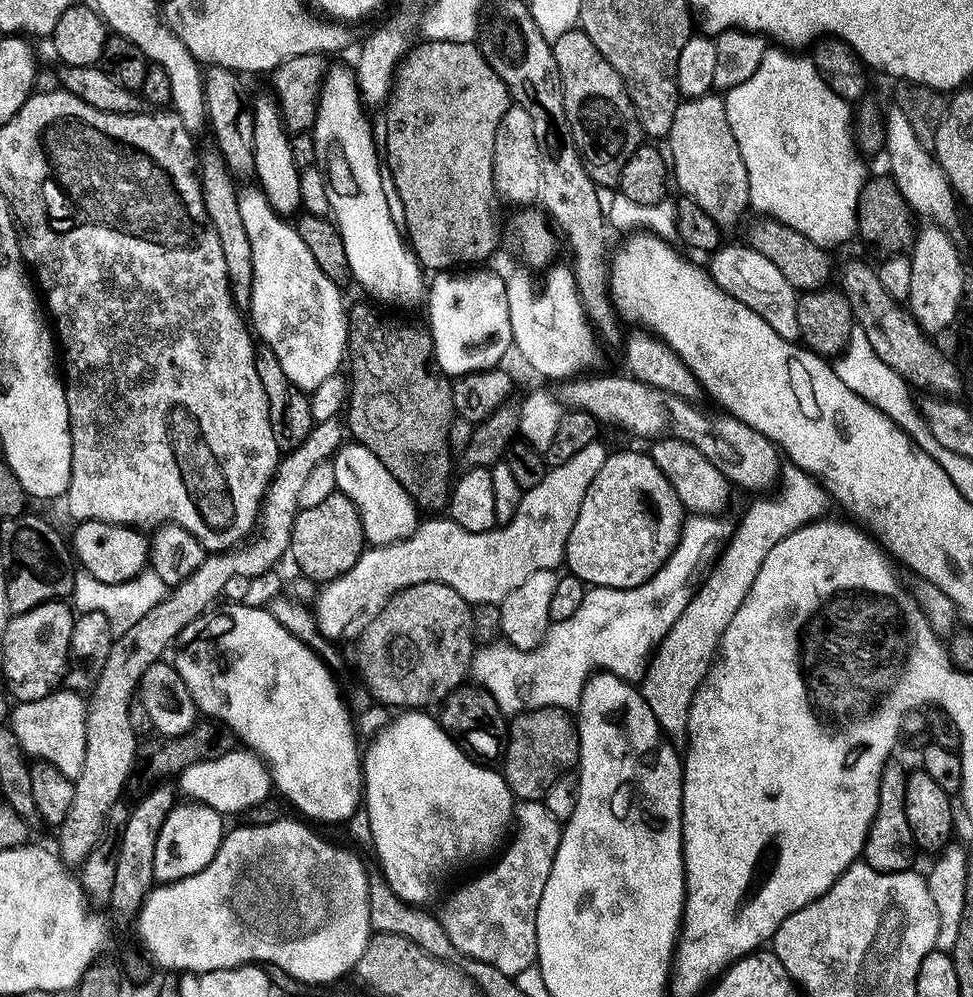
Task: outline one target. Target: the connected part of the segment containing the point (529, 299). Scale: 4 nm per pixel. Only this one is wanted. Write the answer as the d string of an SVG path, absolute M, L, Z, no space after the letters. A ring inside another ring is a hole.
M567 267L551 268L547 269L548 277L544 280L541 292L524 272L507 273L504 285L515 351L520 351L521 358L538 375L563 382L588 370L583 368L590 367L599 358L601 345L584 313L571 271Z

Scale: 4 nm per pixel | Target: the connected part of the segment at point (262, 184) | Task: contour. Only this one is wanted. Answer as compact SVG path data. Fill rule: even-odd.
M265 94L265 96L259 99L256 98L253 101L253 114L255 162L253 175L255 179L260 179L258 187L270 202L272 209L279 216L285 218L295 217L302 208L300 203L302 198L302 190L300 189L301 169L296 167L294 154L290 154L292 142L283 121L281 109L277 106L275 97Z

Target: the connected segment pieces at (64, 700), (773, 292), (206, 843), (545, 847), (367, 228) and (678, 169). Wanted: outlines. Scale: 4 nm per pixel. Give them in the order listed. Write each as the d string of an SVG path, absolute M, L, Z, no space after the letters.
M57 690L46 698L17 703L10 716L10 728L16 732L18 742L29 757L52 764L62 774L75 778L84 765L88 710L85 697L64 691Z
M732 244L729 248L721 246L711 253L710 275L713 282L723 292L742 302L742 306L754 310L754 314L758 314L758 318L762 318L762 322L766 322L770 330L774 330L774 334L793 342L799 341L801 337L798 324L797 289L792 288L790 282L786 282L782 270L778 270L778 266L770 262L770 258L758 254L758 250L740 244Z
M180 802L176 807L171 808L162 822L162 830L158 830L158 842L154 845L154 877L160 884L172 884L175 880L190 878L198 874L218 854L218 846L223 842L226 835L224 828L225 817L215 812L206 804L195 802Z
M521 800L515 805L514 835L499 853L500 861L489 872L484 872L481 876L474 877L469 884L462 885L441 906L440 912L438 911L441 926L446 930L450 942L454 942L461 957L486 962L502 970L502 974L513 978L522 970L536 964L538 902L542 902L542 890L546 890L546 878L550 878L550 866L554 866L554 854L558 854L561 831L561 821L556 820L554 814L550 814L550 810L546 810L543 802Z
M329 67L324 73L316 120L310 131L316 139L316 151L322 157L322 168L326 173L330 216L342 234L355 283L360 283L370 295L377 296L372 297L377 301L416 304L420 300L421 303L426 296L426 276L424 280L425 273L416 253L402 235L401 225L396 224L390 214L384 189L386 176L382 171L382 156L364 110L366 104L361 99L357 73L351 67Z
M709 94L693 100L681 99L678 110L674 110L674 126L670 126L667 144L675 187L677 184L683 195L698 202L721 230L734 227L743 218L744 211L749 211L750 182L734 130L726 122L724 96Z

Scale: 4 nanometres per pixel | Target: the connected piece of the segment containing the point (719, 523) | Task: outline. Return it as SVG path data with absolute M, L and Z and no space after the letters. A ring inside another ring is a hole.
M720 514L689 515L684 522L682 538L669 554L668 561L645 584L633 588L589 587L574 618L552 624L546 638L534 650L520 650L507 642L477 647L472 653L471 679L493 696L494 702L505 714L529 712L535 708L575 709L580 703L586 682L599 671L613 672L629 682L639 681L648 671L648 661L666 638L670 626L678 622L678 614L686 610L690 598L700 589L701 582L728 545L734 524L733 521L723 520L724 518Z

